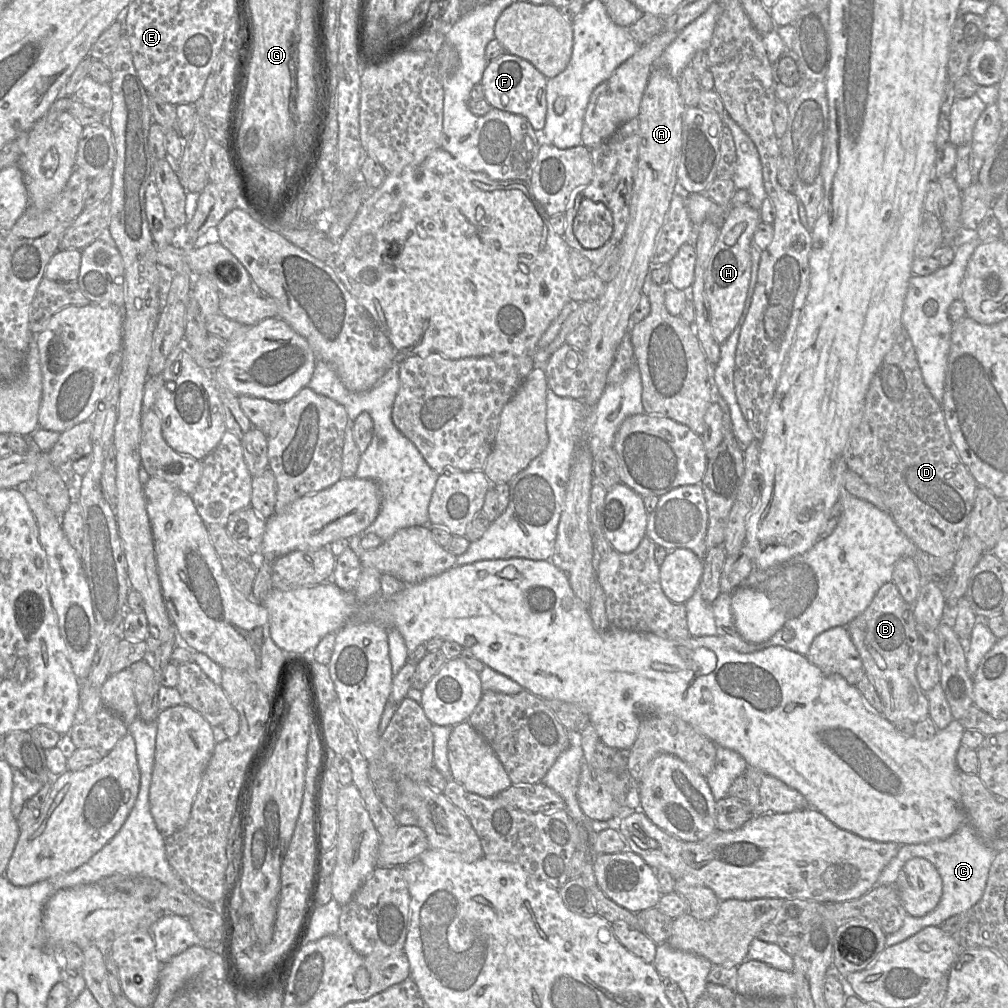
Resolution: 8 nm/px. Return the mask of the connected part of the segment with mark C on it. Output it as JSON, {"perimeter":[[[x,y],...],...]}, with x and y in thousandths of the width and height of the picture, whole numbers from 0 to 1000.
{"perimeter":[[[955,817],[946,827],[935,833],[920,836],[893,838],[890,847],[876,862],[870,878],[888,878],[897,857],[908,850],[918,851],[930,862],[935,871],[936,885],[929,901],[916,910],[899,908],[896,918],[888,926],[879,928],[879,938],[886,938],[921,919],[934,918],[943,909],[958,905],[975,889],[981,862],[989,845],[979,840],[961,817]]]}

